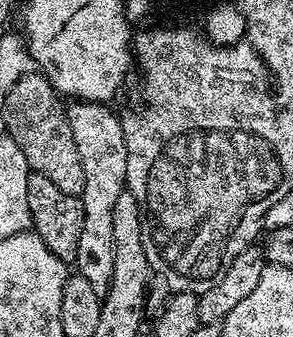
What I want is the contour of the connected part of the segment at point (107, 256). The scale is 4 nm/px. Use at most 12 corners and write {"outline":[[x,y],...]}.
{"outline":[[74,100],[84,164],[76,273],[106,295],[116,265],[112,211],[126,190],[122,119]]}

